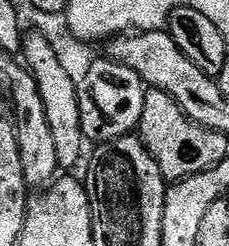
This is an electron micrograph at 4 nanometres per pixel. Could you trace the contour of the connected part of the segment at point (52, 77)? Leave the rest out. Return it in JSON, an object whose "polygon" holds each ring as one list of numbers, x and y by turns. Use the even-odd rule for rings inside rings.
{"polygon":[[31,32,24,37,21,58,26,69,31,71,33,80,37,80,37,88,41,88,41,104,45,104,45,120,49,120,49,129,53,141,55,141,59,169,63,172,74,171,71,169,82,160,83,146,85,147,81,128,81,108,77,104,76,84,61,68,54,48,50,46,43,34]]}

